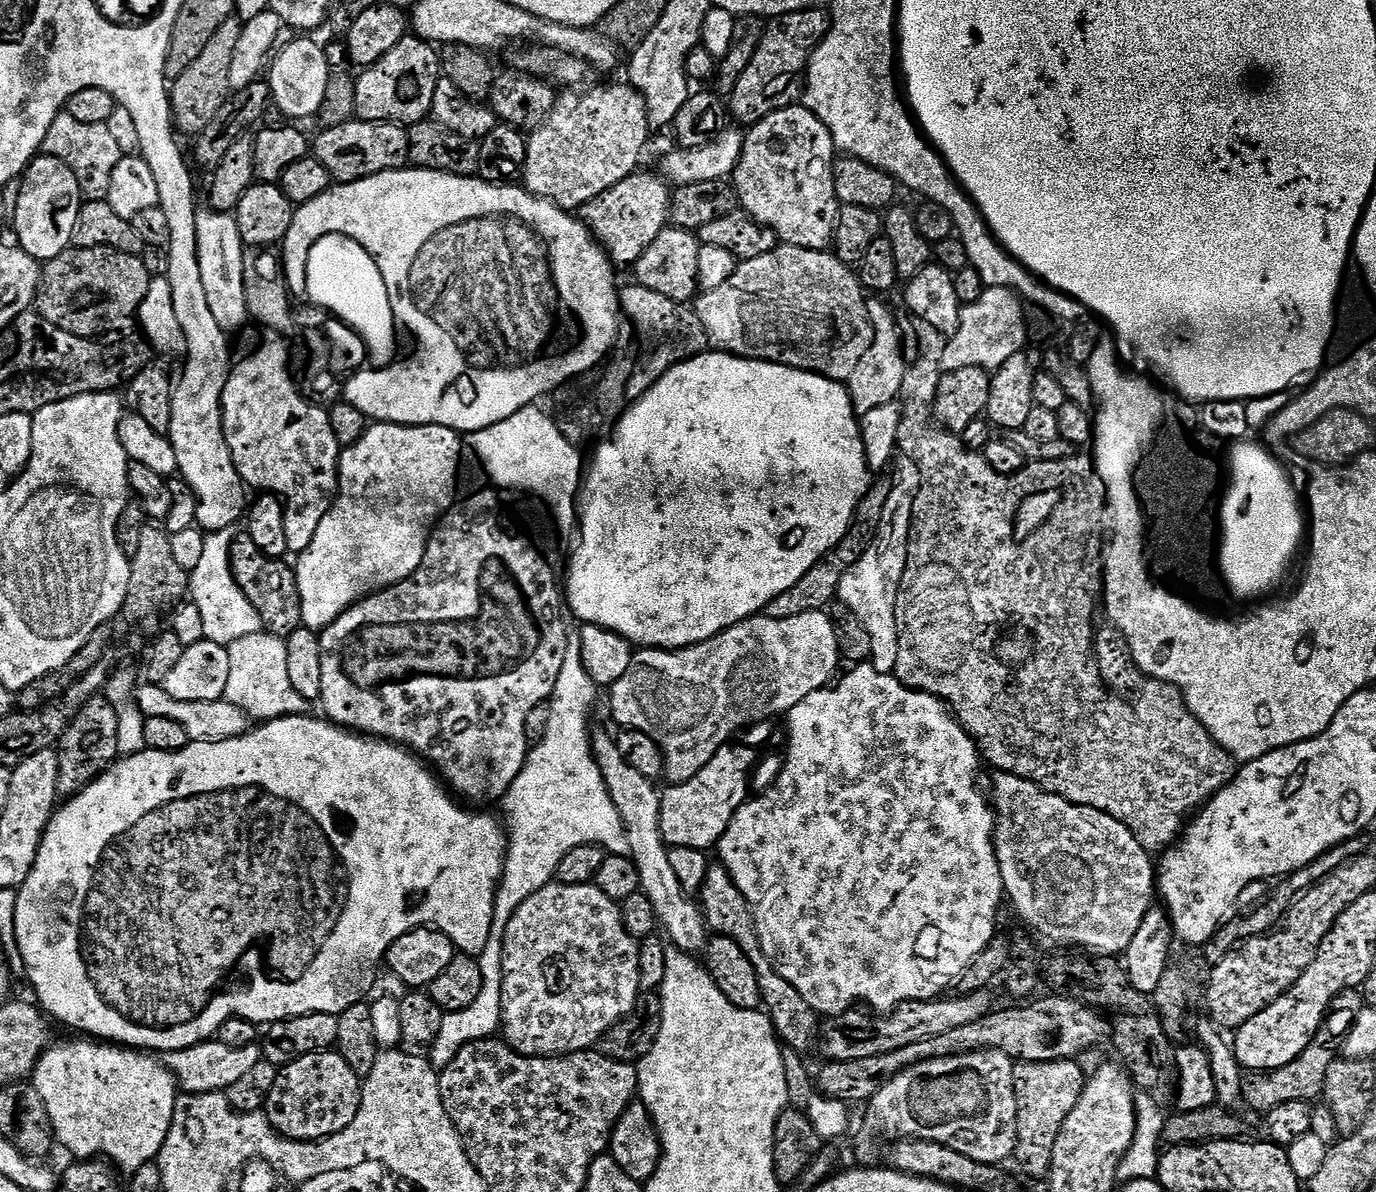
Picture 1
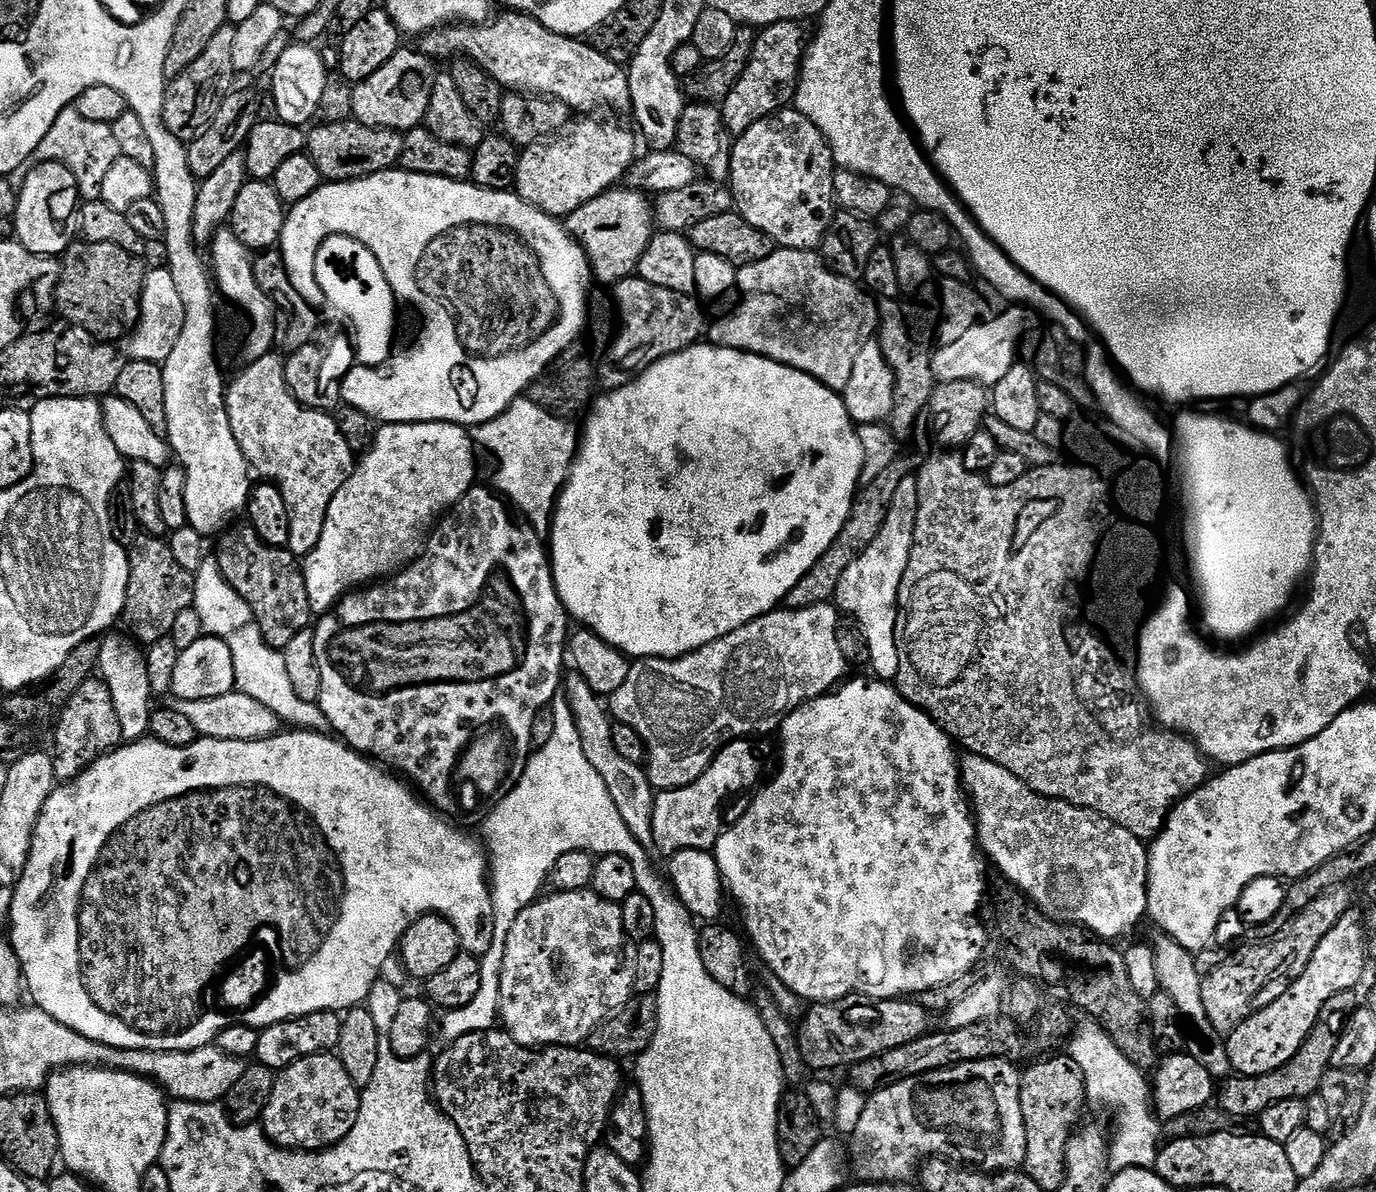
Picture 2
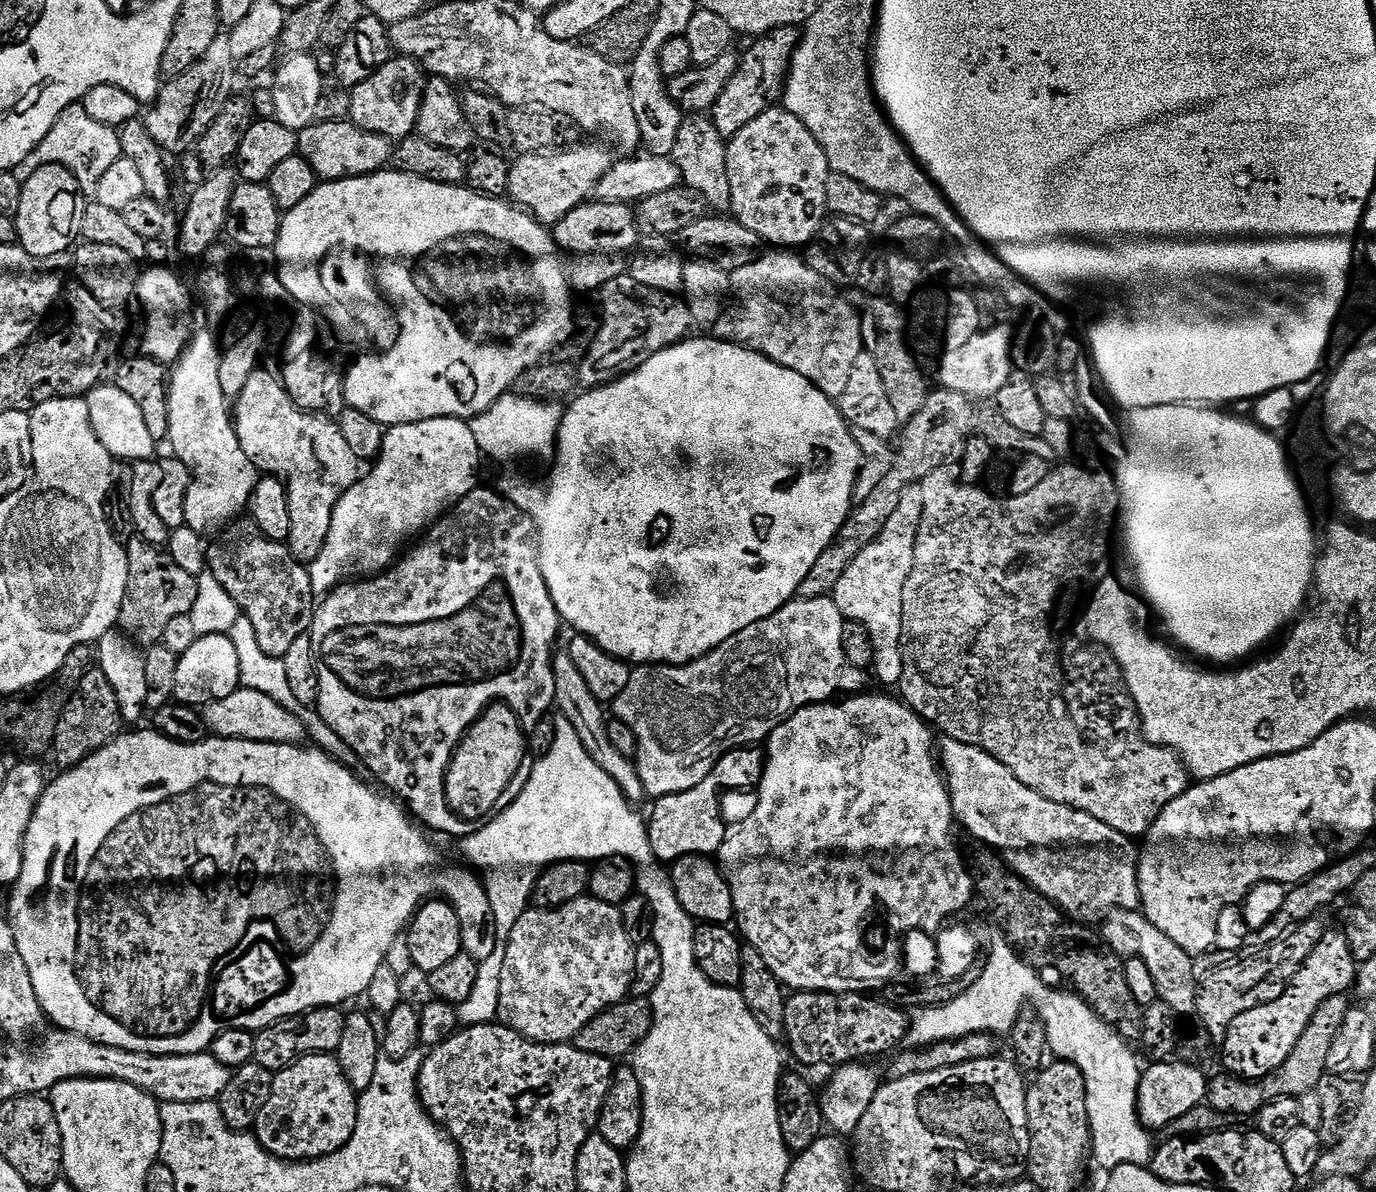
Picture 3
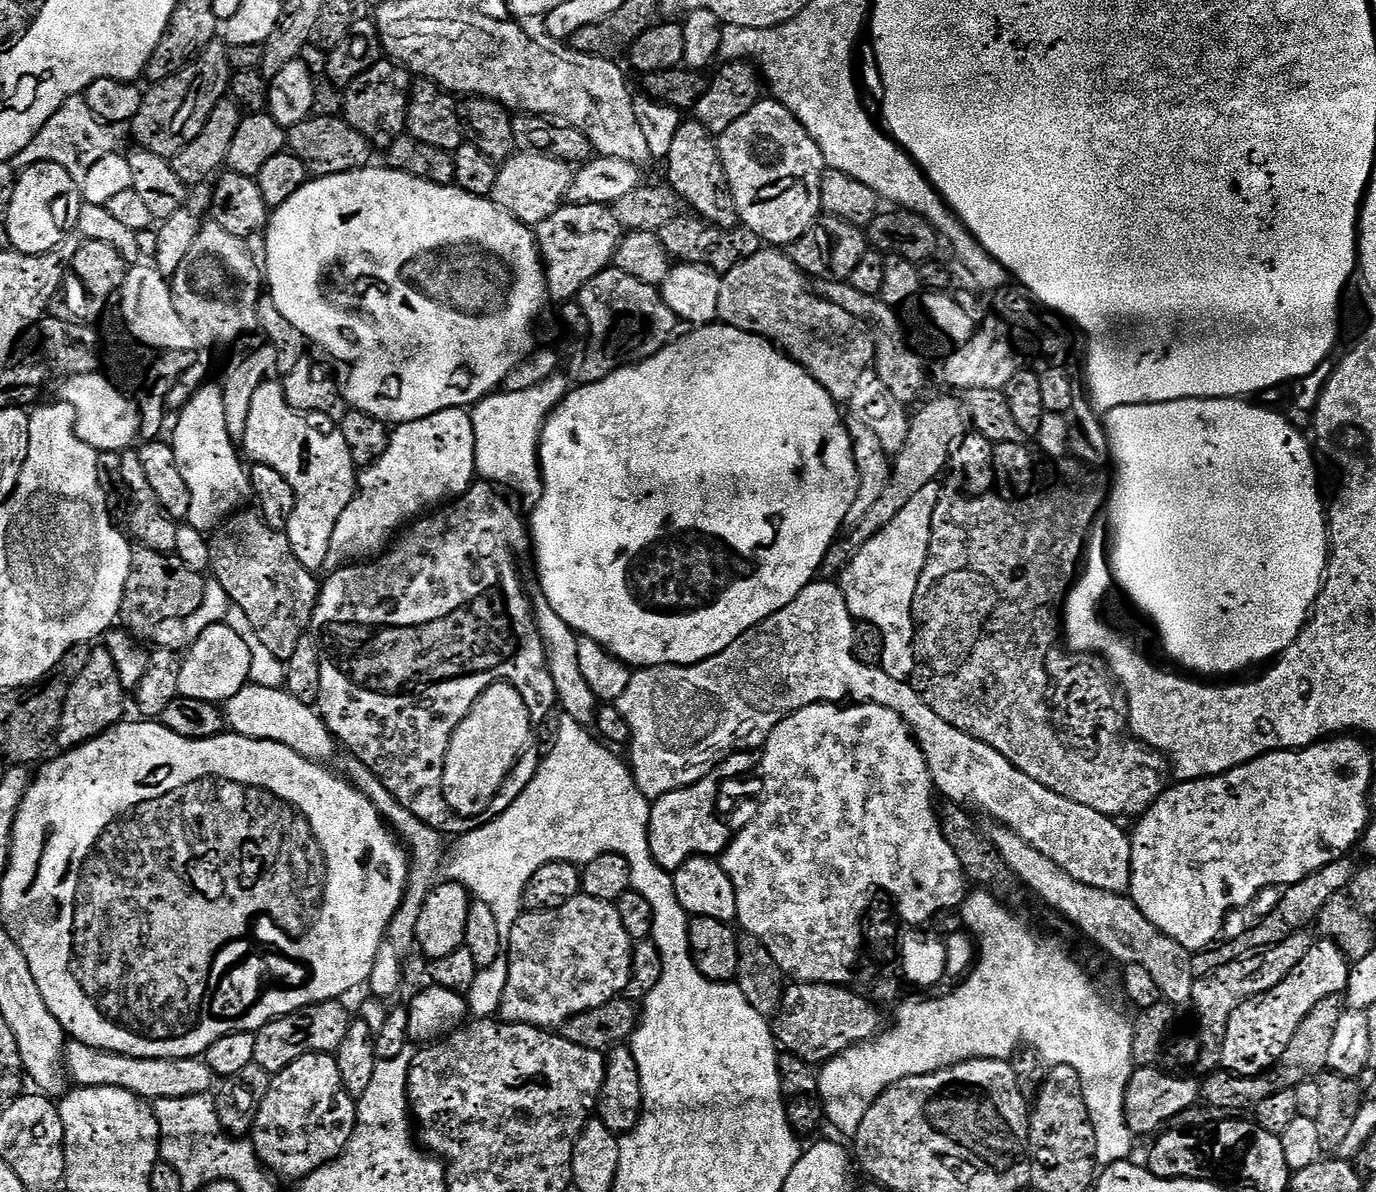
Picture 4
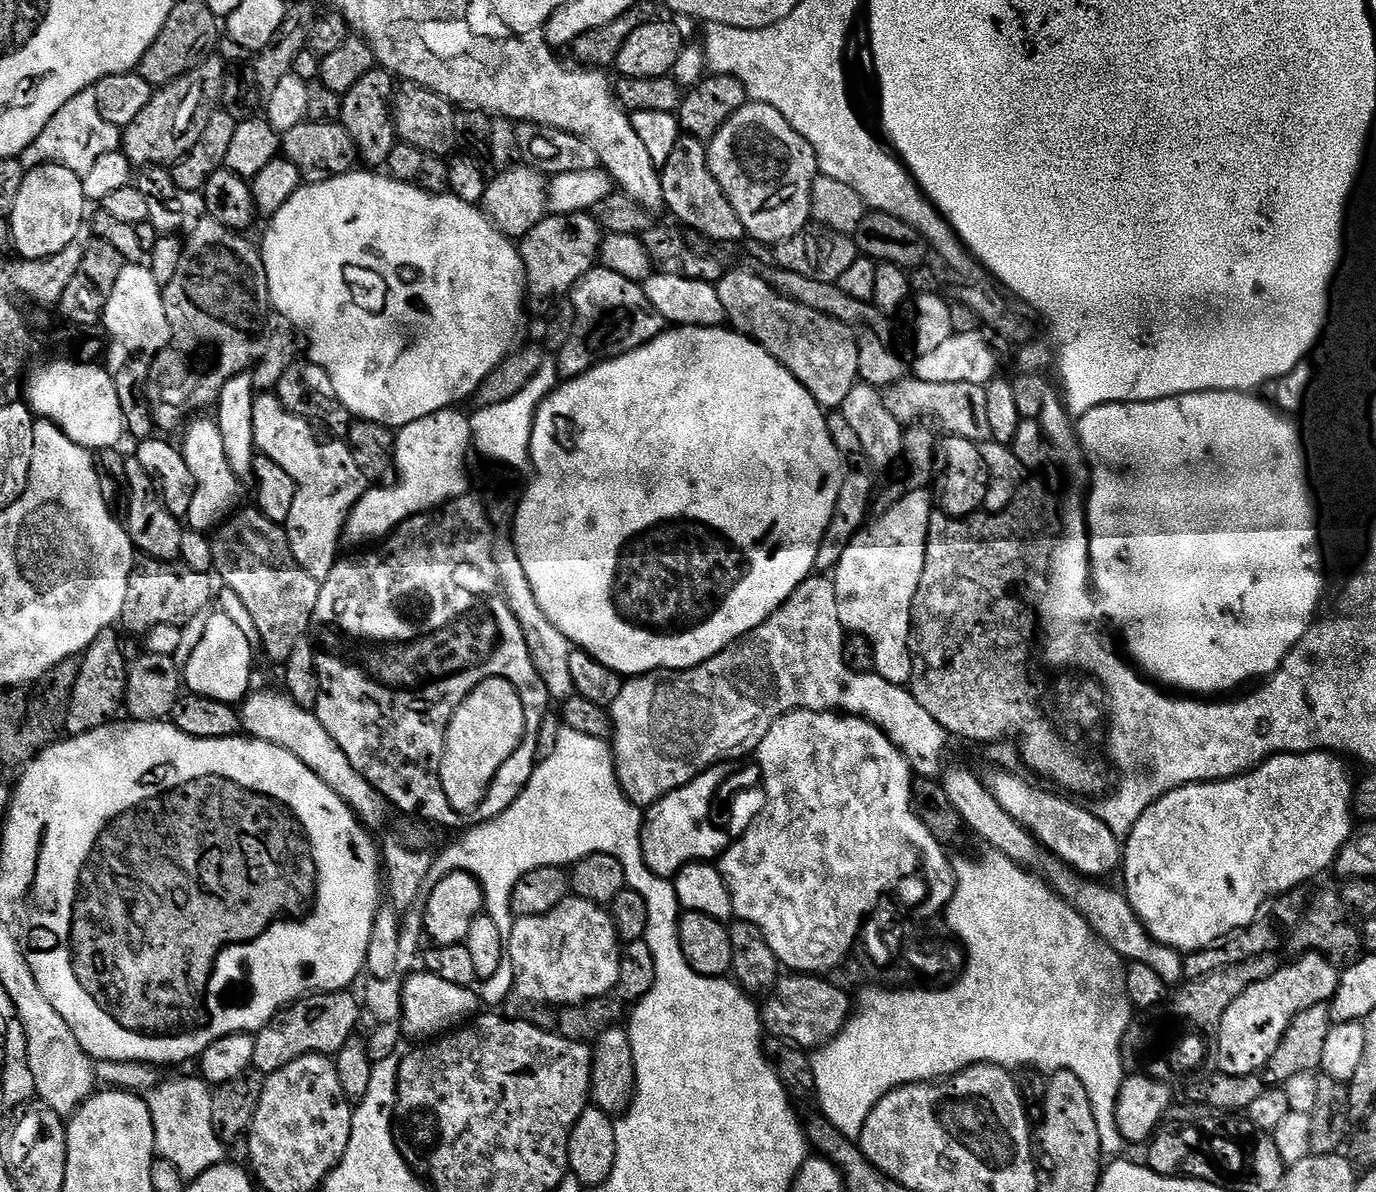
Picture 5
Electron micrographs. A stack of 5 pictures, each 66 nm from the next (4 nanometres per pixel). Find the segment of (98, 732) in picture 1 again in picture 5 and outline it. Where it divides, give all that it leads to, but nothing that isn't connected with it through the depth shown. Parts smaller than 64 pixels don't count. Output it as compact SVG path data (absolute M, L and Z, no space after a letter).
M115 631L100 632L98 638L82 653L80 677L74 682L74 690L68 707L68 717L64 732L68 736L81 736L103 724L117 719L116 711L121 711L124 703L124 687L128 681L126 660L120 657L120 640Z

